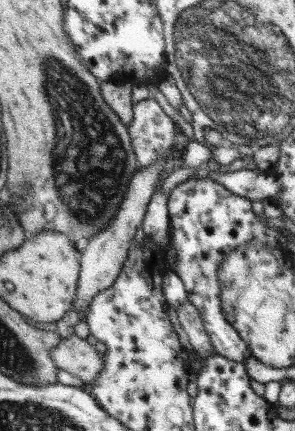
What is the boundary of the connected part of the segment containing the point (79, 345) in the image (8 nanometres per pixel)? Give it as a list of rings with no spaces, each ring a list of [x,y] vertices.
[[[76,335],[63,339],[52,350],[52,357],[59,369],[74,374],[82,381],[83,387],[90,389],[105,369],[105,354],[100,353],[89,338],[81,339]]]

